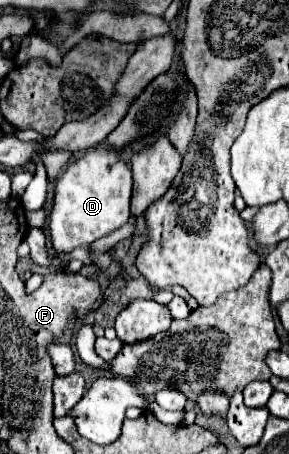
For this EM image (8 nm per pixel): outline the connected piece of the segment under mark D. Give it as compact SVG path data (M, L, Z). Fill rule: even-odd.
M96 147L74 159L56 179L52 209L46 217L46 227L54 249L50 265L66 265L68 259L60 259L62 253L70 253L74 247L84 243L94 243L96 239L102 239L128 223L132 191L132 173L120 153Z

